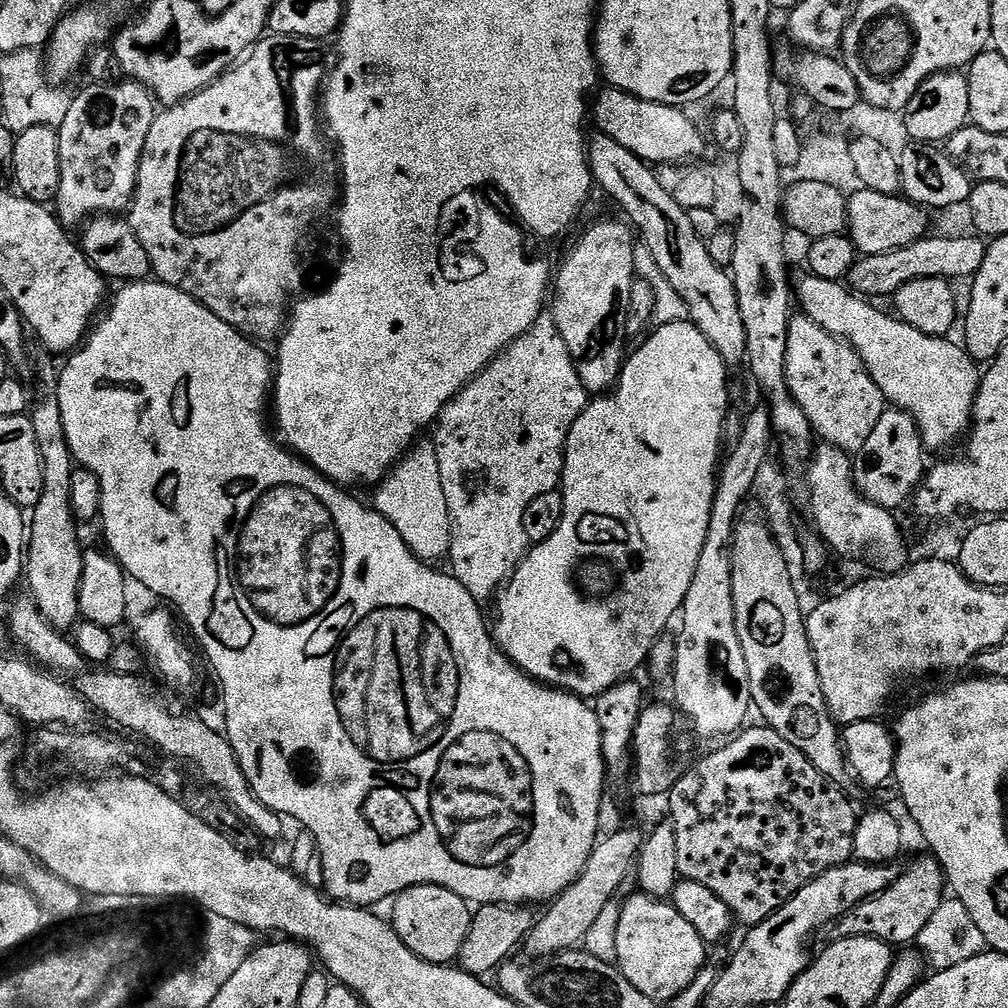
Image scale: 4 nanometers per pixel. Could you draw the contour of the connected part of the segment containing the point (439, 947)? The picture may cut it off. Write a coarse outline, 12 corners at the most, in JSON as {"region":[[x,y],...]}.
{"region":[[437,884],[395,897],[392,928],[420,960],[451,965],[474,915]]}

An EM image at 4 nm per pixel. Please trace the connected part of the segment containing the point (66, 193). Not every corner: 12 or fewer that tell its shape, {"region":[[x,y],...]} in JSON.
{"region":[[135,80],[92,82],[58,130],[65,226],[131,205],[158,115]]}

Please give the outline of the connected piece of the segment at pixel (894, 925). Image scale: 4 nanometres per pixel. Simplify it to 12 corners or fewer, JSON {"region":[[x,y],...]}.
{"region":[[918,857],[835,921],[841,937],[908,946],[945,898],[944,867]]}

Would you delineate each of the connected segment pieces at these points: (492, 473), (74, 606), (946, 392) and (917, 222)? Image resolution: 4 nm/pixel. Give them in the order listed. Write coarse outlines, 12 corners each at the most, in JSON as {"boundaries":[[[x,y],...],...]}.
{"boundaries":[[[551,315],[440,412],[451,575],[528,555],[590,394]],[[40,368],[30,419],[42,498],[30,512],[26,584],[59,632],[80,620],[84,552],[70,502],[74,461],[57,395]],[[843,283],[794,296],[862,358],[925,449],[969,431],[982,375],[952,338],[922,334]],[[869,188],[848,196],[846,232],[860,256],[929,235],[921,205]]]}

